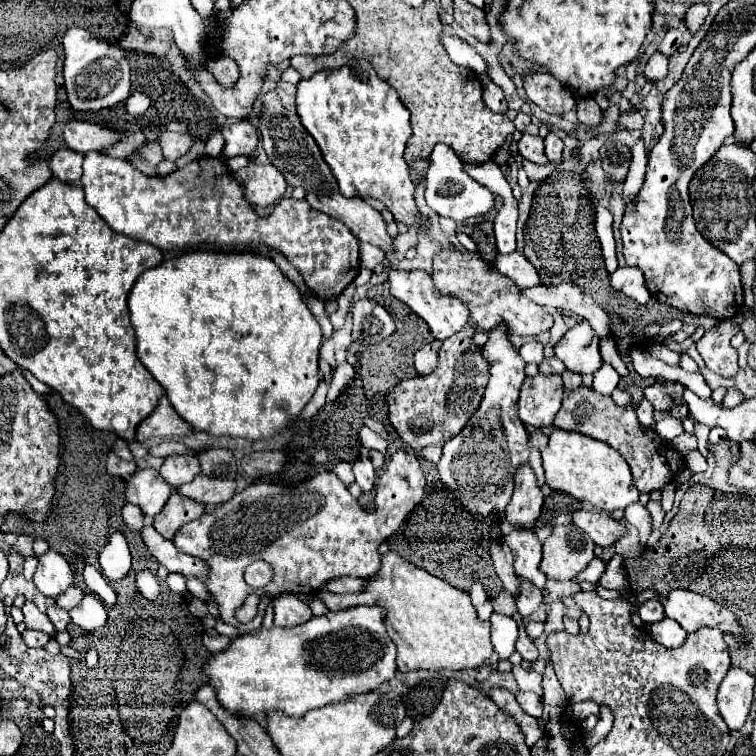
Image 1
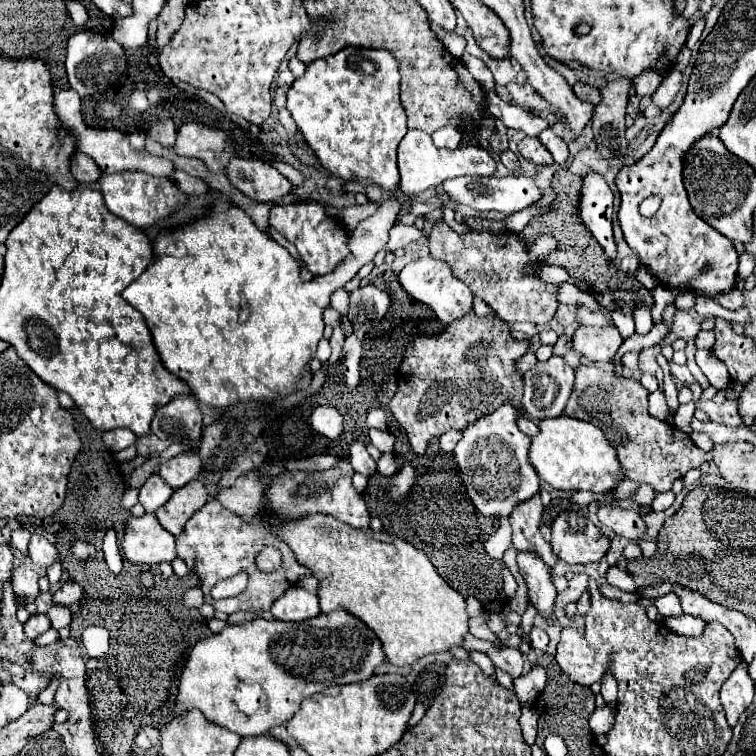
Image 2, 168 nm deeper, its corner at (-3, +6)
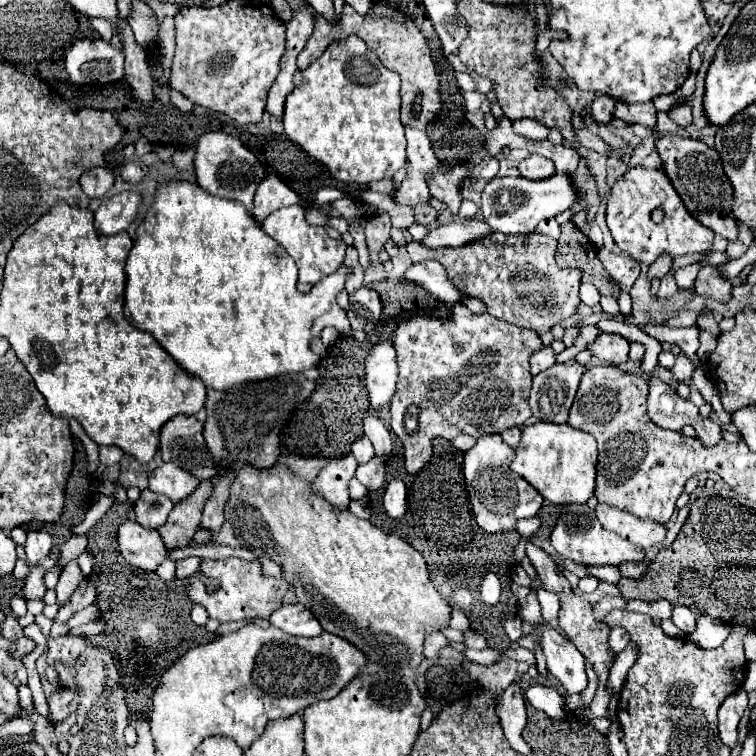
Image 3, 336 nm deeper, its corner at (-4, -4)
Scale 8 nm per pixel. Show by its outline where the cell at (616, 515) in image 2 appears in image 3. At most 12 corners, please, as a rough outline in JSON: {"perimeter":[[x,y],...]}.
{"perimeter":[[606,504],[596,506],[604,528],[644,550],[664,540],[666,528]]}

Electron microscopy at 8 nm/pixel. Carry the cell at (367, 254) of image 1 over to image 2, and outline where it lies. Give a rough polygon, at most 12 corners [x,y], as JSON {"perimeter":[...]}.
{"perimeter":[[395,224],[387,250],[405,248],[425,236],[417,226]]}

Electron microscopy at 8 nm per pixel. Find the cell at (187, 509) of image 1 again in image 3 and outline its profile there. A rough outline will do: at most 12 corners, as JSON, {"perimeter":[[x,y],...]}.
{"perimeter":[[202,480],[192,496],[174,504],[158,528],[168,548],[190,544],[200,526],[212,482]]}

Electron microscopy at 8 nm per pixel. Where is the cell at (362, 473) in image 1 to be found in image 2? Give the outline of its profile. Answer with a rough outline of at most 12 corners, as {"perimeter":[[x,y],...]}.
{"perimeter":[[355,440],[349,448],[355,472],[373,476],[375,462],[365,444]]}

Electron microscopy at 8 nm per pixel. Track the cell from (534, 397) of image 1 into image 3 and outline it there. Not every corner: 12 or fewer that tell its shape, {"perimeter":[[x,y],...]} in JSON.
{"perimeter":[[568,360],[536,374],[534,420],[568,422],[584,366]]}

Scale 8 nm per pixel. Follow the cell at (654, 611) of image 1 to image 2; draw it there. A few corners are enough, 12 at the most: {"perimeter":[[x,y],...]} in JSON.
{"perimeter":[[665,594],[655,602],[663,618],[681,616],[681,600],[677,594]]}

